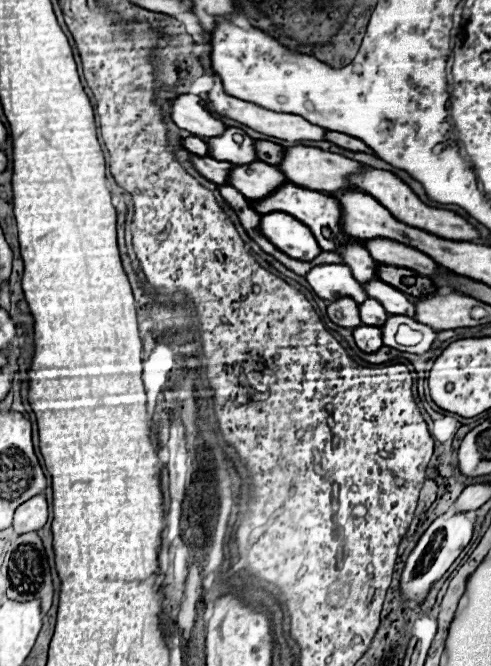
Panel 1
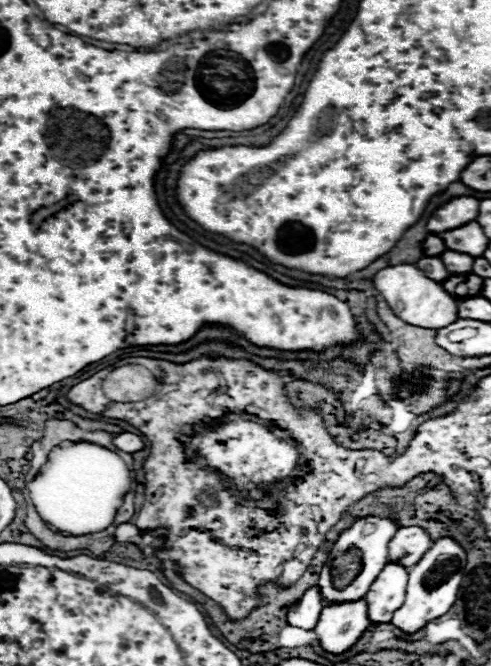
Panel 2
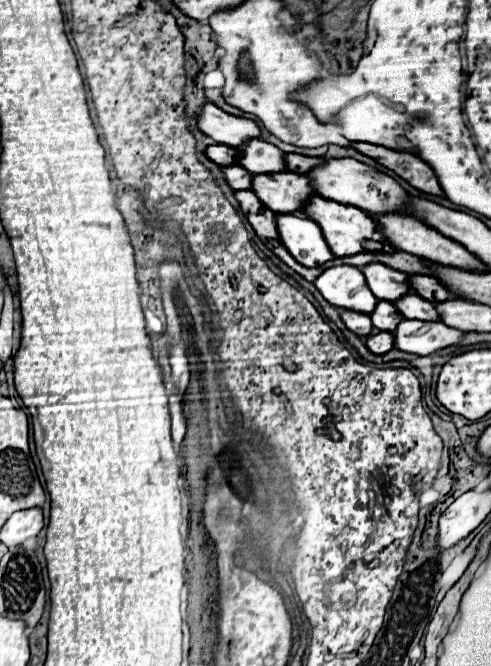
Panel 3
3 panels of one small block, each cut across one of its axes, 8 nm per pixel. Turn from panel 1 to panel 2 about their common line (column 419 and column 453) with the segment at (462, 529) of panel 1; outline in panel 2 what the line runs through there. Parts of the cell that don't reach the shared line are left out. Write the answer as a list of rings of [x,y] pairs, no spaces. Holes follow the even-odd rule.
[[[440,538],[438,542],[434,542],[434,546],[422,556],[422,560],[410,568],[408,586],[406,586],[406,600],[394,612],[392,624],[406,634],[416,634],[428,622],[446,614],[456,600],[464,566],[466,566],[466,552],[460,544],[456,544],[450,538]]]

